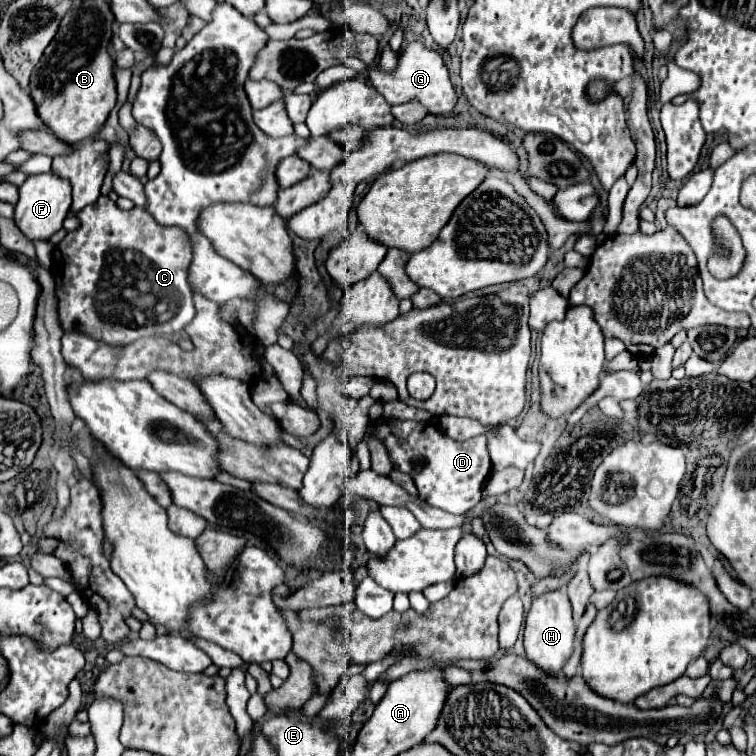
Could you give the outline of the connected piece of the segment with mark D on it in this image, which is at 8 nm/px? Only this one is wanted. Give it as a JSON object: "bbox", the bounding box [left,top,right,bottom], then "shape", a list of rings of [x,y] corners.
{"bbox":[374,418,492,514],"shape":[[[386,418],[374,424],[378,438],[390,450],[394,468],[412,476],[420,500],[450,514],[466,514],[480,502],[484,482],[490,474],[492,460],[486,452],[486,438],[476,436],[466,442],[456,442],[434,426],[436,424]]]}

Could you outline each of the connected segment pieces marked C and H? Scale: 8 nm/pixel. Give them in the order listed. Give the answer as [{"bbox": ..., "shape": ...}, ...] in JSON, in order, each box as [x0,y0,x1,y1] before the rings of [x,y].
[{"bbox":[52,196,196,344],"shape":[[[100,196],[94,204],[88,204],[80,212],[72,212],[72,216],[76,216],[80,220],[80,226],[74,232],[68,232],[64,236],[64,240],[54,248],[54,258],[58,262],[52,264],[52,276],[56,280],[56,298],[58,298],[58,314],[60,314],[60,320],[62,320],[62,328],[76,328],[76,330],[86,332],[88,336],[100,340],[100,342],[106,342],[106,344],[128,344],[132,340],[146,338],[146,336],[166,336],[166,334],[182,332],[184,326],[188,326],[188,322],[192,322],[192,318],[196,316],[196,308],[194,308],[194,302],[192,302],[192,288],[186,282],[188,268],[192,264],[192,246],[190,246],[186,230],[182,230],[178,226],[176,228],[160,226],[142,208],[132,208],[132,210],[124,212],[108,196]]]},{"bbox":[524,590,574,676],"shape":[[[554,590],[532,600],[532,606],[526,614],[524,650],[526,658],[534,662],[540,670],[544,670],[544,674],[556,676],[562,670],[562,666],[568,662],[574,650],[574,620],[572,620],[570,600],[564,590]]]}]

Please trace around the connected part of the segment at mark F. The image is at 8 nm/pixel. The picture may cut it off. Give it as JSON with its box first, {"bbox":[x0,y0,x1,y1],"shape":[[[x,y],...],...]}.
{"bbox":[14,172,72,240],"shape":[[[44,172],[36,176],[28,176],[26,182],[20,186],[20,200],[14,206],[14,222],[22,230],[22,234],[30,240],[48,240],[54,232],[62,228],[64,218],[70,212],[70,202],[72,202],[72,184],[54,172]]]}

